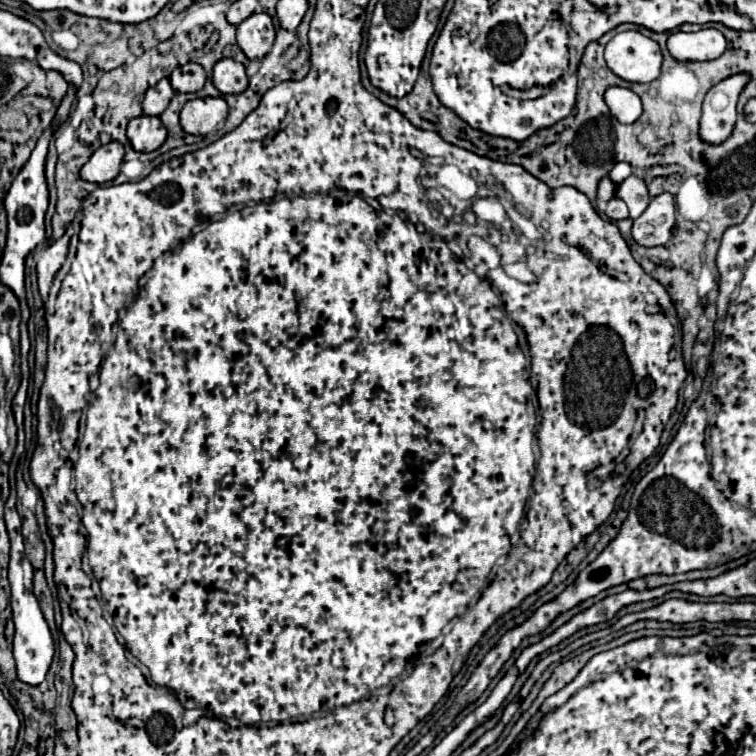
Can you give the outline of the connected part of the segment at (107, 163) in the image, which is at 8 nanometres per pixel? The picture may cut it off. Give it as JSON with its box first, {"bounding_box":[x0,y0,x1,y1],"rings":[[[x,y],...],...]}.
{"bounding_box":[81,142,123,184],"rings":[[[109,142],[93,152],[87,164],[81,168],[81,176],[93,184],[111,182],[123,164],[123,146],[119,142]]]}

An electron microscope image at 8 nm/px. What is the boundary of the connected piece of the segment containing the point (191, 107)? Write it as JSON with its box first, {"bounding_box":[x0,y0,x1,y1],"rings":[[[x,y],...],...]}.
{"bounding_box":[181,98,227,136],"rings":[[[195,98],[181,110],[181,126],[187,134],[205,136],[227,118],[227,102],[223,98]]]}

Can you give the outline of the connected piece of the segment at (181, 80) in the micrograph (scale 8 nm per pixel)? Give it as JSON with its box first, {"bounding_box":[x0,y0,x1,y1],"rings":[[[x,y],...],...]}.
{"bounding_box":[171,62,207,92],"rings":[[[187,62],[185,66],[177,68],[173,74],[171,74],[171,86],[177,90],[177,92],[199,92],[207,80],[205,76],[205,70],[195,64],[195,62]]]}

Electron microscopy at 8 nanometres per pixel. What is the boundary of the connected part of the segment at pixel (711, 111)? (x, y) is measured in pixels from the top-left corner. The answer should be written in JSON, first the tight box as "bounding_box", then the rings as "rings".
{"bounding_box":[699,72,747,144],"rings":[[[747,72],[729,76],[727,80],[721,80],[715,84],[705,100],[703,100],[703,116],[701,116],[701,130],[699,136],[701,140],[709,144],[721,144],[733,130],[735,124],[735,106],[739,100],[739,94],[747,86]]]}

